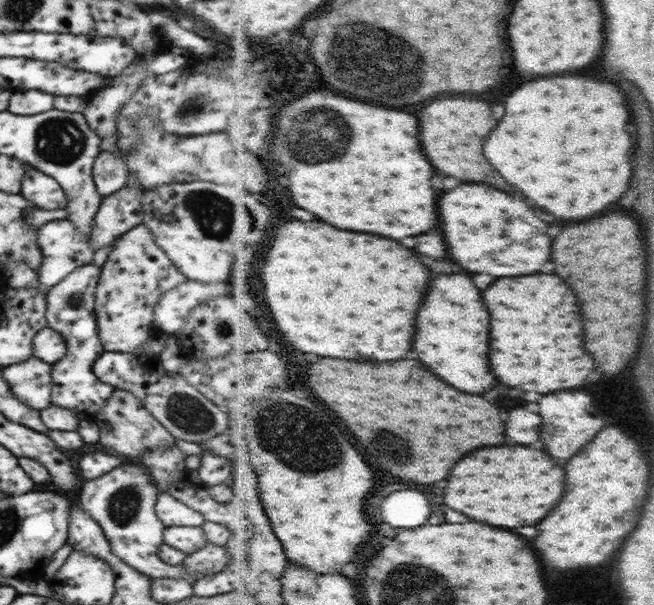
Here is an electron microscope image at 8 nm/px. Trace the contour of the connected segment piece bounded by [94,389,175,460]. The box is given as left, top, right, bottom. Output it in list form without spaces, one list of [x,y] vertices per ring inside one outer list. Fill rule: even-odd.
[[[115,389],[103,408],[95,415],[94,420],[100,429],[100,442],[106,452],[124,456],[124,458],[138,458],[145,452],[152,452],[157,448],[175,446],[175,438],[162,426],[142,403],[128,390]]]

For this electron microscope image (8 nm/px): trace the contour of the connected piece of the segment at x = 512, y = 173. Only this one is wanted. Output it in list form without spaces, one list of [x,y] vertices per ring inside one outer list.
[[[544,76],[540,80],[524,84],[520,90],[516,90],[508,98],[508,114],[500,122],[500,126],[494,130],[494,134],[490,136],[490,140],[486,142],[486,156],[506,176],[506,180],[510,180],[528,198],[532,198],[536,202],[536,206],[550,210],[552,214],[556,214],[562,220],[584,220],[584,218],[592,218],[596,214],[602,214],[604,208],[608,208],[610,204],[618,202],[628,192],[628,188],[632,184],[636,144],[632,140],[632,134],[628,132],[630,120],[632,120],[632,110],[630,110],[628,102],[626,102],[626,96],[624,96],[622,88],[616,86],[614,82],[610,82],[610,80],[598,80],[598,78],[590,78],[590,76]]]

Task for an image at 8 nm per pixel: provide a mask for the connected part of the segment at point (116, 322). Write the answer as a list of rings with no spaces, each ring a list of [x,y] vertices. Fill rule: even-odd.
[[[143,224],[135,226],[121,235],[115,242],[115,247],[109,252],[106,262],[102,265],[102,274],[95,290],[95,313],[99,330],[99,339],[106,352],[125,352],[140,354],[148,342],[158,340],[160,331],[153,326],[153,310],[158,299],[165,292],[172,290],[177,284],[188,281],[180,270],[176,269],[169,256],[154,242],[149,228]]]

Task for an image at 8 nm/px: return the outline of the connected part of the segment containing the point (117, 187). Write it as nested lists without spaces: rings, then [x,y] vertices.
[[[100,151],[93,166],[92,177],[102,198],[114,193],[118,194],[129,180],[126,155],[122,152]]]

